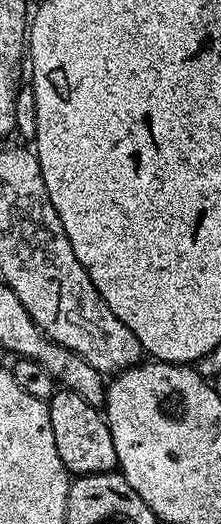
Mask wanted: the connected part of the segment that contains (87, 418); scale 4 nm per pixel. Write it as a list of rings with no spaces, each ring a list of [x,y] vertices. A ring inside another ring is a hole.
[[[60,389],[47,403],[58,459],[62,459],[69,474],[111,473],[117,468],[114,439],[103,412],[97,406],[86,403],[82,395],[74,395],[74,391],[69,389]]]

